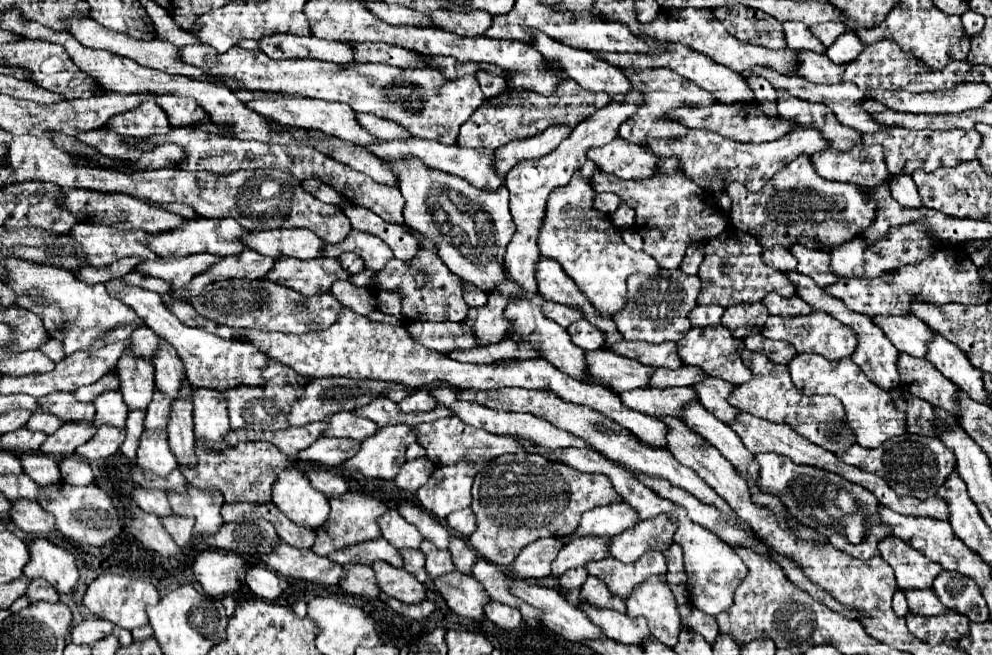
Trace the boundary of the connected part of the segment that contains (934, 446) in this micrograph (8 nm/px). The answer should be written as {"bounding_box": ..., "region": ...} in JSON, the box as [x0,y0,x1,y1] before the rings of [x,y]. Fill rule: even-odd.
{"bounding_box":[837,435,957,499],"region":[[[899,435],[885,441],[877,449],[865,449],[861,445],[851,445],[847,453],[837,455],[839,461],[859,467],[861,471],[869,471],[881,475],[887,483],[891,483],[897,495],[913,495],[917,499],[933,497],[945,479],[957,471],[957,459],[953,459],[953,451],[941,443],[937,437],[921,437],[921,435]]]}

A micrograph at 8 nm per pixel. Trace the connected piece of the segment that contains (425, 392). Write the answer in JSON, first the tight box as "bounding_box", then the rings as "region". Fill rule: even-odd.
{"bounding_box":[399,381,452,413],"region":[[[435,381],[430,385],[424,385],[399,403],[401,411],[403,413],[423,413],[433,410],[437,406],[437,403],[431,394],[431,390],[437,387],[444,388],[452,386],[440,381]]]}

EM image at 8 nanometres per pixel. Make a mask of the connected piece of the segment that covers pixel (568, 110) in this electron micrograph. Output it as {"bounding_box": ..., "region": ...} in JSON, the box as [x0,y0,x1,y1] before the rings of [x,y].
{"bounding_box":[457,79,609,149],"region":[[[561,79],[561,87],[553,95],[533,95],[533,91],[509,91],[505,89],[501,95],[493,99],[485,99],[485,103],[469,117],[469,121],[461,127],[461,135],[457,145],[461,147],[489,147],[499,149],[513,139],[525,139],[539,135],[551,125],[567,125],[575,127],[597,109],[603,109],[609,103],[609,95],[605,93],[589,93],[581,89],[573,79]]]}

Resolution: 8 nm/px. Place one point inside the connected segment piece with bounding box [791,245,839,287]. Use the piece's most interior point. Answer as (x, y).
(815, 264)

